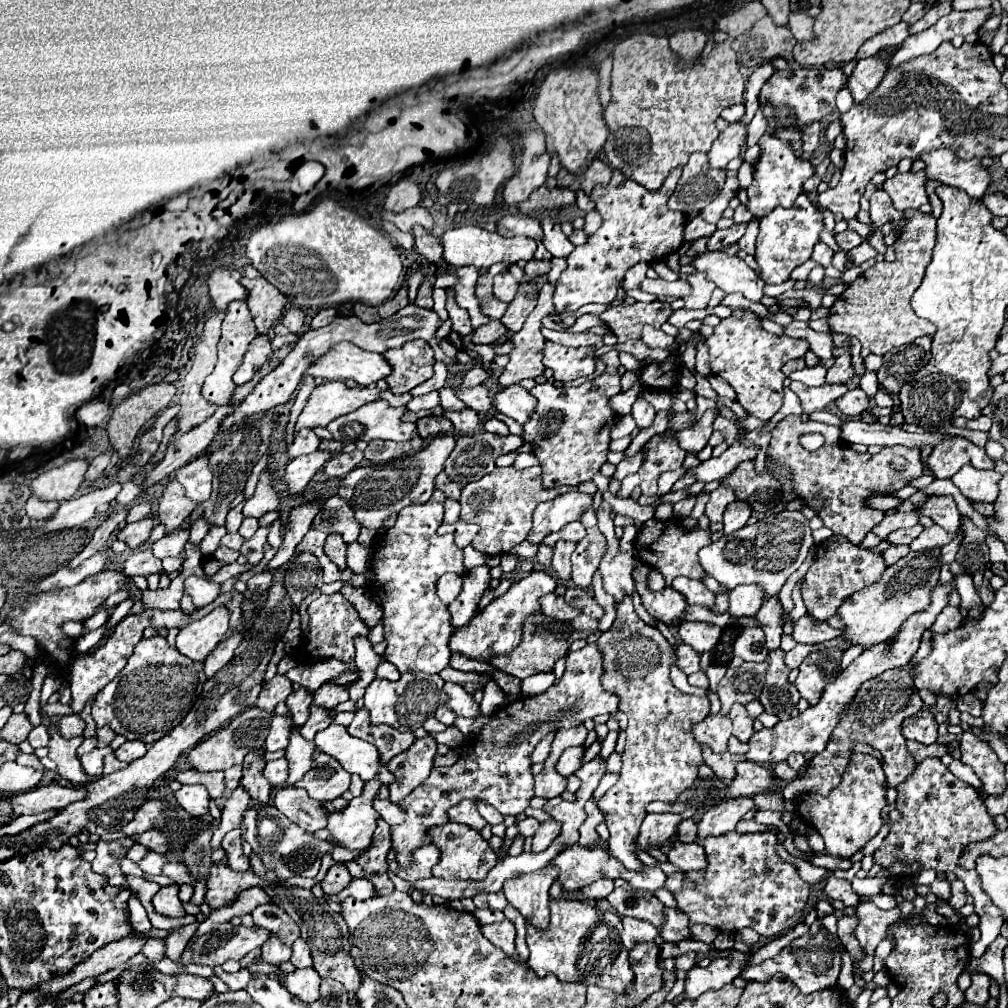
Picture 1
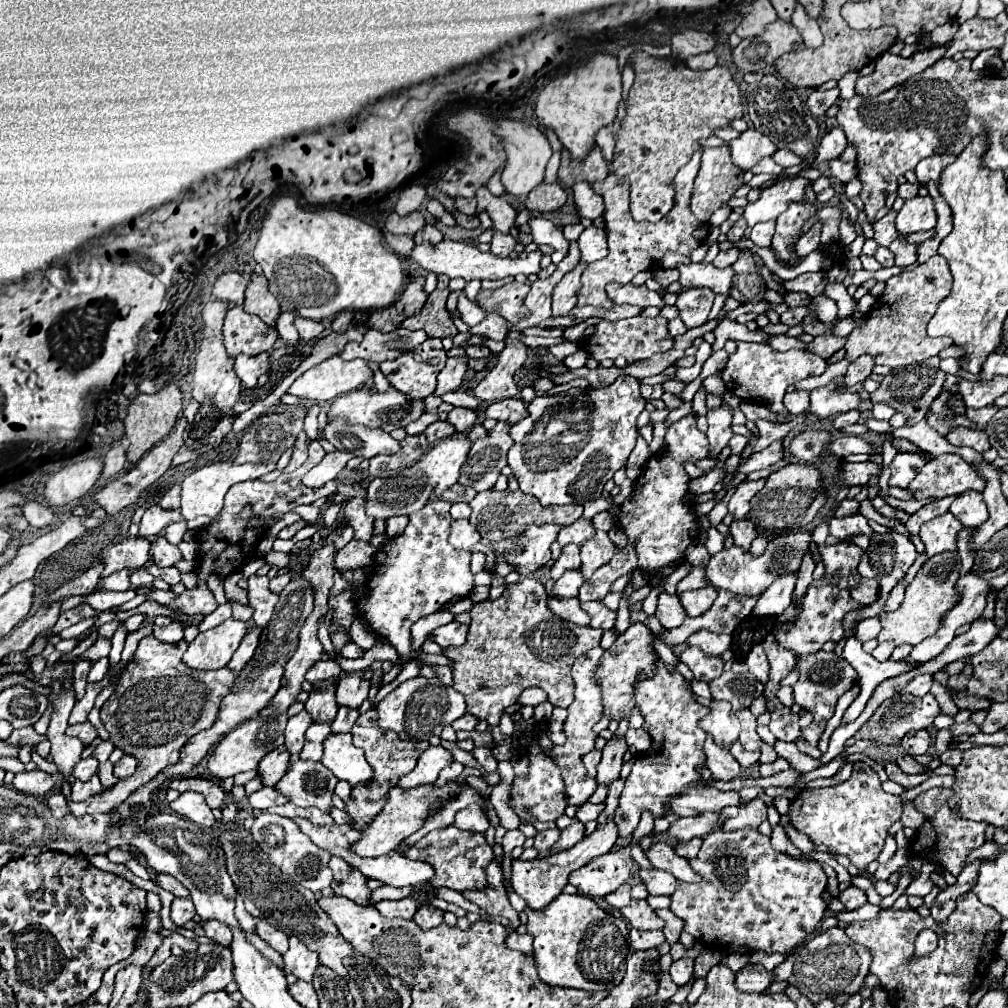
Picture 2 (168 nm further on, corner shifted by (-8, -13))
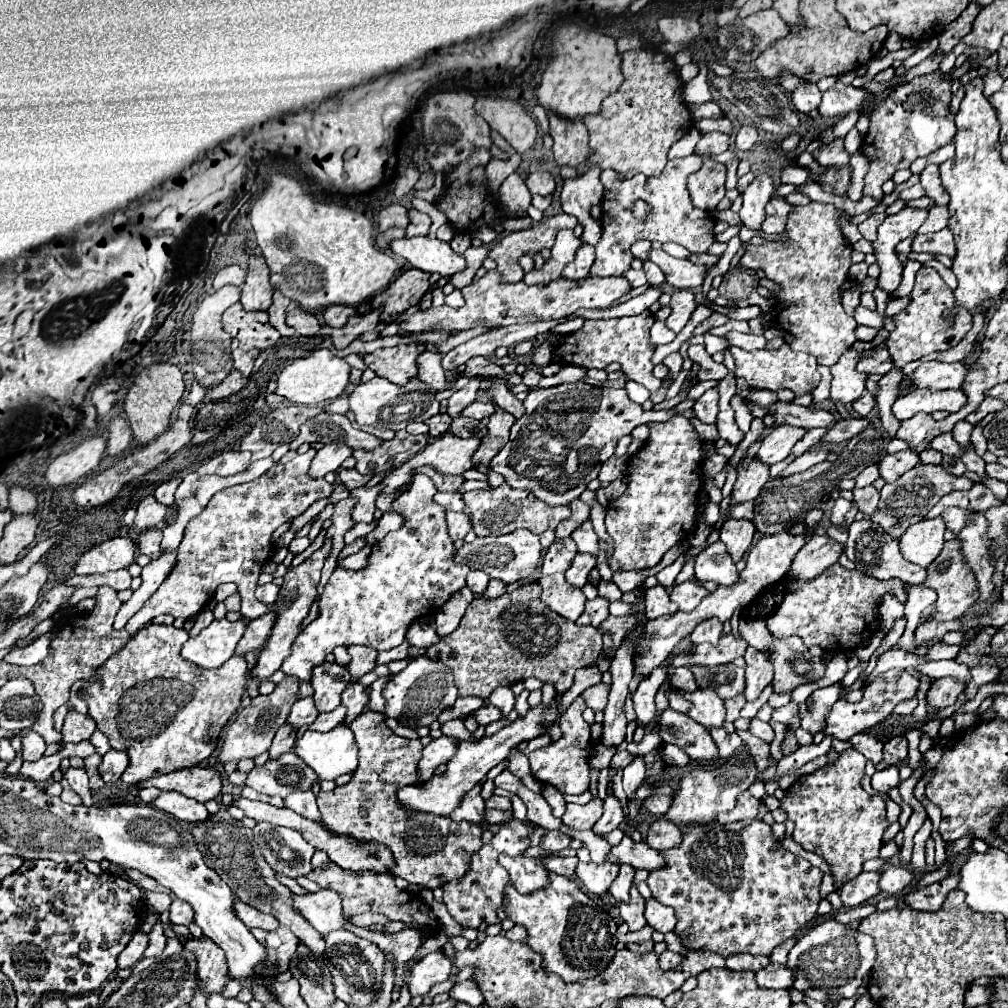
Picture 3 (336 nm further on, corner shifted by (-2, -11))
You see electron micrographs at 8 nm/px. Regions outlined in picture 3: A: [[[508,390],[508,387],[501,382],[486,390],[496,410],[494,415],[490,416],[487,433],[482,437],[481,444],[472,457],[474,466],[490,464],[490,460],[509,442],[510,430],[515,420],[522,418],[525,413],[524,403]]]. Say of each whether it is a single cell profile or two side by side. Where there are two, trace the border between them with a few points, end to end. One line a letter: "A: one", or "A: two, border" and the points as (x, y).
A: two, border (495, 405), (506, 409), (516, 419)

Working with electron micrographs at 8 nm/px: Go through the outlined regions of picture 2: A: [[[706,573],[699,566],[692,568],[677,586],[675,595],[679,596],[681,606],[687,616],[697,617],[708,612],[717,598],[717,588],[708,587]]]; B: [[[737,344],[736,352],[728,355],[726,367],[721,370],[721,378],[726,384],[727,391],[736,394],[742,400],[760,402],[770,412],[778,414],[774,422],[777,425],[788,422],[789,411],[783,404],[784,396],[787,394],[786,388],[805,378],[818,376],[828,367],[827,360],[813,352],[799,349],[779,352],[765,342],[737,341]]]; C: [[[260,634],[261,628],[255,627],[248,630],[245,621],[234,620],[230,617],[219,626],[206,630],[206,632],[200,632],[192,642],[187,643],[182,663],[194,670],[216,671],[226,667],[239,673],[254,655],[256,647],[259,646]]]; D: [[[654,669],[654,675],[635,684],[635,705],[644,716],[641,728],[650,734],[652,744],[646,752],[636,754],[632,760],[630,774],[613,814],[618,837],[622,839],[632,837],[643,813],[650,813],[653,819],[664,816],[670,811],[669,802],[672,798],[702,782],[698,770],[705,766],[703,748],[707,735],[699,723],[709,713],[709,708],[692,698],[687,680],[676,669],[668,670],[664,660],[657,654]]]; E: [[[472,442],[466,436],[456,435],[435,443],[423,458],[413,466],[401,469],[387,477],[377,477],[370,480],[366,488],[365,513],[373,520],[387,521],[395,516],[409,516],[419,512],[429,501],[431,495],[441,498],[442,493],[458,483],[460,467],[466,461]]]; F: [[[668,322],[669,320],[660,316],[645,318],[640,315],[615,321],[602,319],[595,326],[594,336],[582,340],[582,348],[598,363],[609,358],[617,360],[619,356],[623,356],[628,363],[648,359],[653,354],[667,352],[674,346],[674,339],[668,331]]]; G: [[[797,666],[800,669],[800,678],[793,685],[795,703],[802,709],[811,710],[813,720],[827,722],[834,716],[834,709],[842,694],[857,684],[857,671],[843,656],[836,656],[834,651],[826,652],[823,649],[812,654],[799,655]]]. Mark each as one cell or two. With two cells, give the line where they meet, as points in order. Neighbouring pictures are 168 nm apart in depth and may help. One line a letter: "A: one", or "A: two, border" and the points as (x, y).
A: two, border (707, 587), (687, 589), (678, 595)
B: one
C: two, border (249, 631), (241, 638), (225, 666)
D: one
E: one
F: one
G: one

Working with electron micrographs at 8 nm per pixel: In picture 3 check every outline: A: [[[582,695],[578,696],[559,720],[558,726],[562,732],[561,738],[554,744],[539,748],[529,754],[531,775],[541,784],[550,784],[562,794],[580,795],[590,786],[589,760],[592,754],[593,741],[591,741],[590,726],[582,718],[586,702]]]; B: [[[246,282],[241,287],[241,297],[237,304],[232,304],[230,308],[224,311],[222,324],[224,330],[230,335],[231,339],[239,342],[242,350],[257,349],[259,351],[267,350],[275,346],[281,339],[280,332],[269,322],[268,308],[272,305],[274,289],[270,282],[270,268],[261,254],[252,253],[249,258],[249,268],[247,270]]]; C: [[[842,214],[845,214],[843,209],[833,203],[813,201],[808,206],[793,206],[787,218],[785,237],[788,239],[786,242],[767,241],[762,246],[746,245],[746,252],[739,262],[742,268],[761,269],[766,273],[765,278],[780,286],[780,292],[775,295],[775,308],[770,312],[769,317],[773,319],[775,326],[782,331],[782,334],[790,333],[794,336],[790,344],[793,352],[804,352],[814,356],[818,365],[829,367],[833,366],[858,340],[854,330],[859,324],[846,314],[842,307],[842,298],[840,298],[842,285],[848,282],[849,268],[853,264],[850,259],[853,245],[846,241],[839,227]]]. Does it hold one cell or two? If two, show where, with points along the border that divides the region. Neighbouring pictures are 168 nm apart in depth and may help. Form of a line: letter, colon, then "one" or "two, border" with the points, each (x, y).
A: one
B: two, border (239, 300), (241, 305), (247, 310), (261, 309), (267, 311)
C: one

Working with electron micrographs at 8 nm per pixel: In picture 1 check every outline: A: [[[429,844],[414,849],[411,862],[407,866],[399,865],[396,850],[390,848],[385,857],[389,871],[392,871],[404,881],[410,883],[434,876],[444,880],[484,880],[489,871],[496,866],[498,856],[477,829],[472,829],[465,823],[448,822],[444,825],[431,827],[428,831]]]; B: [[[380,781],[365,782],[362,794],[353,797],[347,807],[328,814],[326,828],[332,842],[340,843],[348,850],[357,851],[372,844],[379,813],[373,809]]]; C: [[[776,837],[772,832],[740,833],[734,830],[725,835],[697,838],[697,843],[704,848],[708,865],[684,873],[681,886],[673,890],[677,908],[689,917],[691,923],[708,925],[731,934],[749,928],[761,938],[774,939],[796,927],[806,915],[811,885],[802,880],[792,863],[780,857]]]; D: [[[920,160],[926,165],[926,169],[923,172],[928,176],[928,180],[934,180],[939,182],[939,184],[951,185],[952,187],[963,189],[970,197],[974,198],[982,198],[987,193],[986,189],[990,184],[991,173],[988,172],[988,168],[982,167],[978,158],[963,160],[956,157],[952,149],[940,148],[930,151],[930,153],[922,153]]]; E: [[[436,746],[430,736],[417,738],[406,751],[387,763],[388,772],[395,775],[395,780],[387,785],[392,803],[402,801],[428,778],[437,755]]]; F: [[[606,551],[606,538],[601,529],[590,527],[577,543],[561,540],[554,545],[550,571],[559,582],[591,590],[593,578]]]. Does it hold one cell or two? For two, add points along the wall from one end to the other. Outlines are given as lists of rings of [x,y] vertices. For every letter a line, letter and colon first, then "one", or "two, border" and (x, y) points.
A: two, border (430, 843), (439, 852), (439, 858), (430, 870), (432, 875)
B: one
C: one
D: one
E: one
F: two, border (577, 543), (570, 556), (570, 582)

